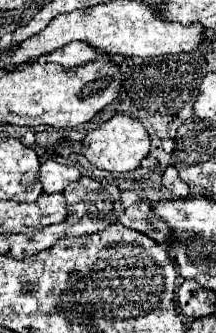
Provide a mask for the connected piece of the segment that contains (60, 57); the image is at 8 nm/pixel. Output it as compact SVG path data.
M70 43L58 51L52 51L48 55L42 57L48 63L60 63L62 67L70 69L82 63L88 63L94 59L94 47L90 47L88 43Z

